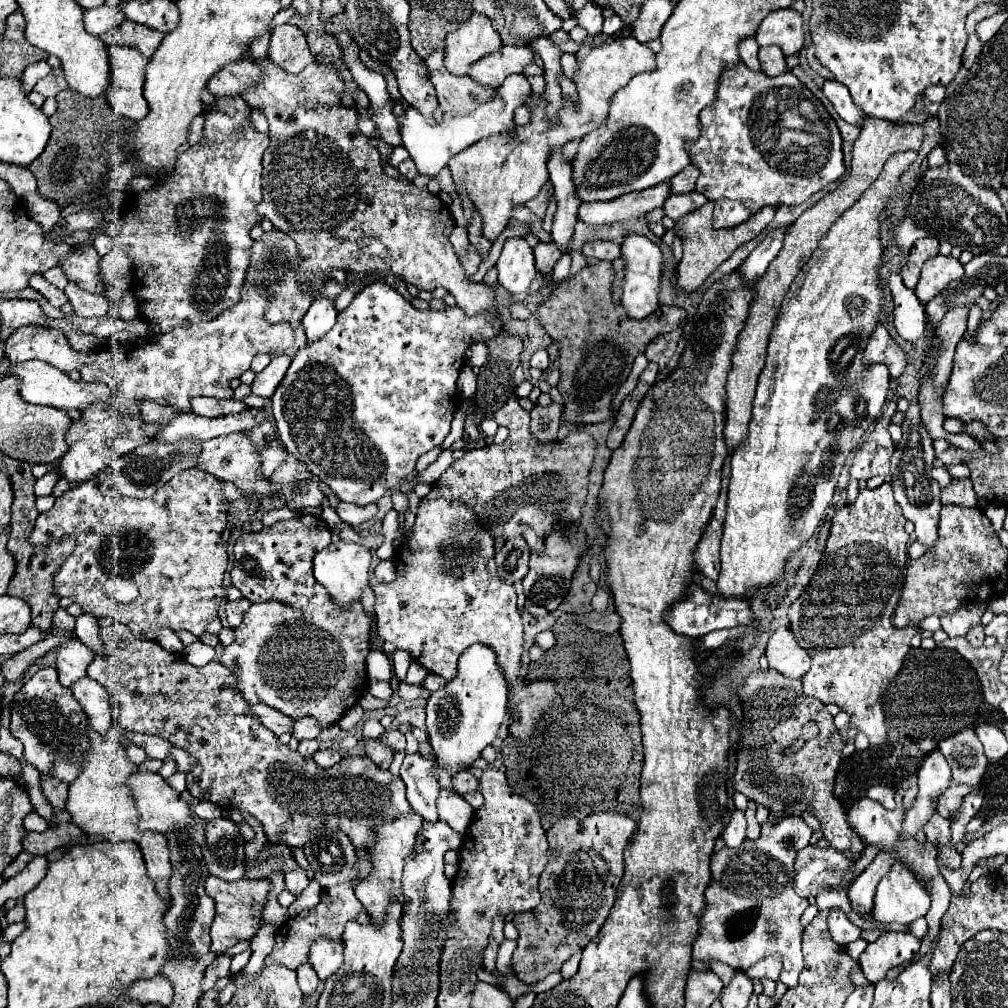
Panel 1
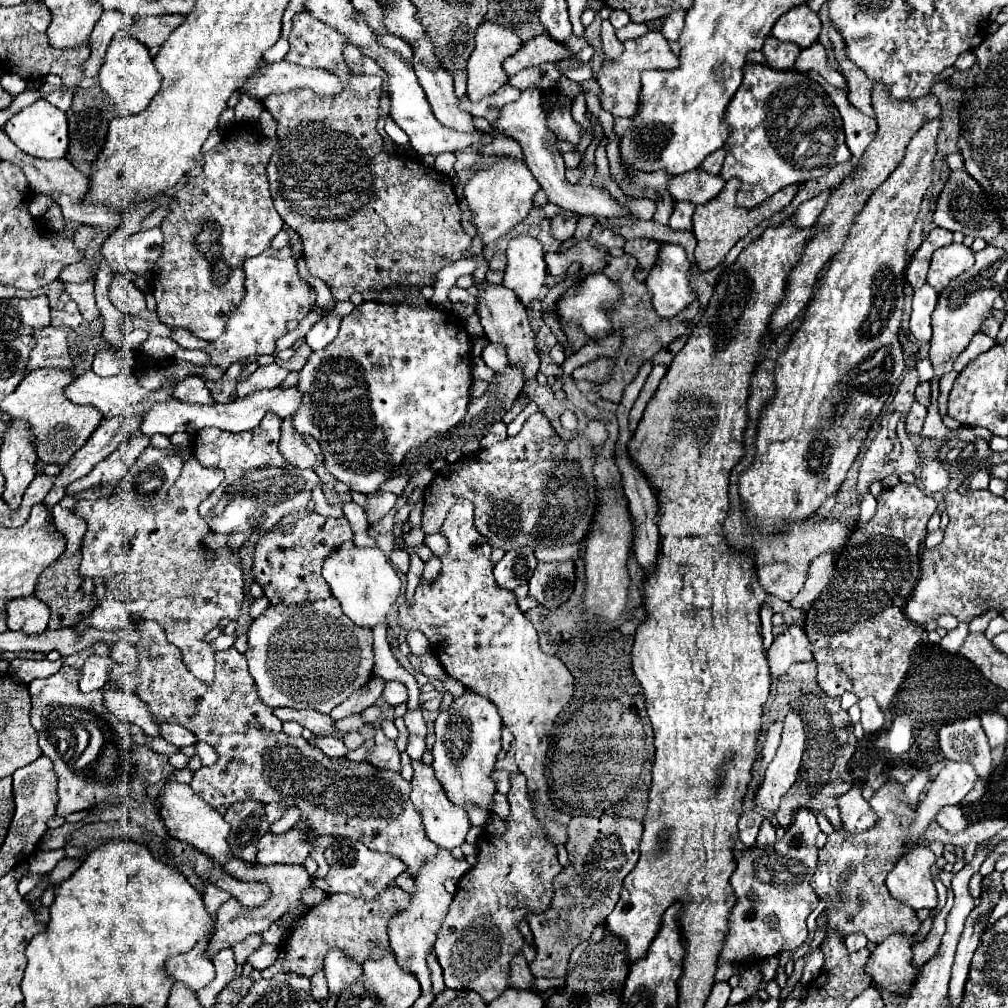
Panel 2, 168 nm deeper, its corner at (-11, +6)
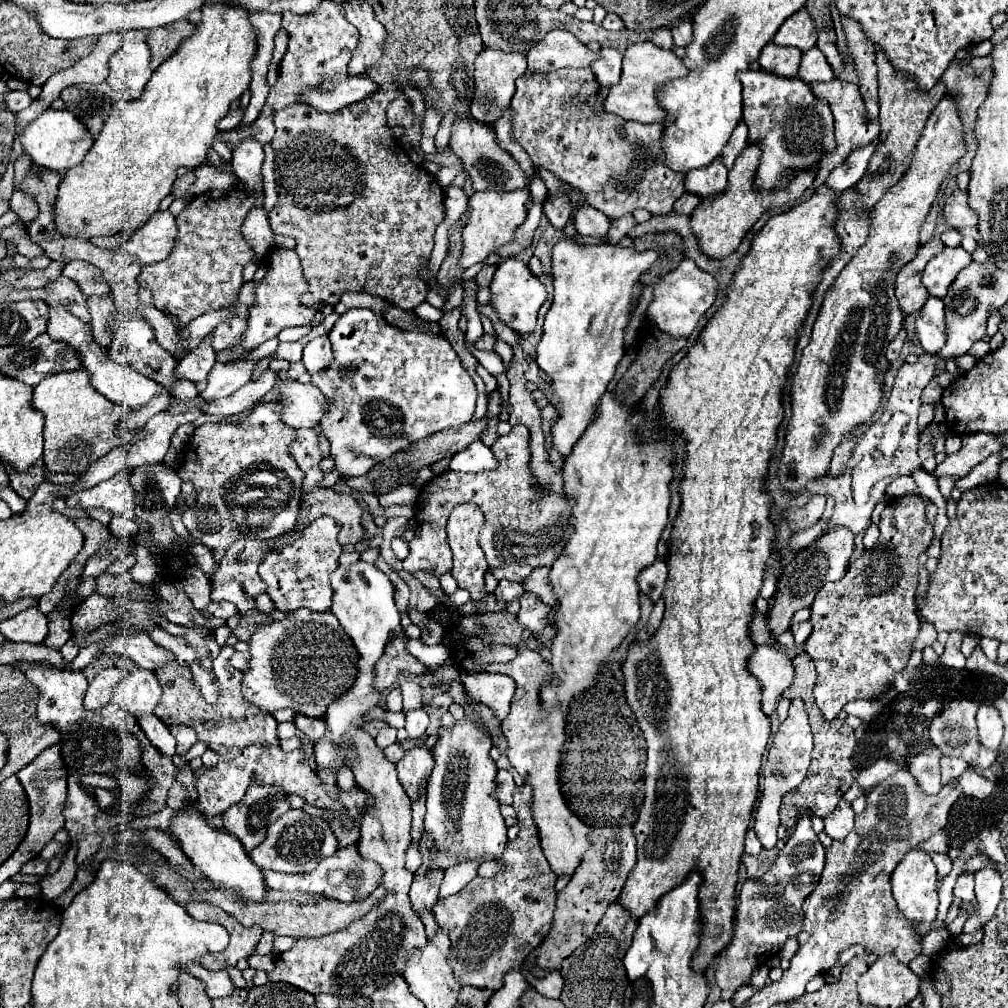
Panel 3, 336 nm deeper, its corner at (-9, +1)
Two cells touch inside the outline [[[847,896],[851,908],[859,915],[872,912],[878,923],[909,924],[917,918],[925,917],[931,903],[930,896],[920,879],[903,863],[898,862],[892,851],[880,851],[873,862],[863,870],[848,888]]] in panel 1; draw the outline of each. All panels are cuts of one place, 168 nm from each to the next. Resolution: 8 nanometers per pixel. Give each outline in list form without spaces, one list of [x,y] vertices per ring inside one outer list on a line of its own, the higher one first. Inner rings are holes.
[[[880,851],[866,870],[852,881],[847,891],[852,910],[861,916],[872,912],[879,881],[889,873],[889,869],[896,862],[898,862],[897,855],[892,851]]]
[[[896,862],[879,881],[872,915],[878,923],[909,924],[925,917],[931,903],[920,879],[903,863]]]

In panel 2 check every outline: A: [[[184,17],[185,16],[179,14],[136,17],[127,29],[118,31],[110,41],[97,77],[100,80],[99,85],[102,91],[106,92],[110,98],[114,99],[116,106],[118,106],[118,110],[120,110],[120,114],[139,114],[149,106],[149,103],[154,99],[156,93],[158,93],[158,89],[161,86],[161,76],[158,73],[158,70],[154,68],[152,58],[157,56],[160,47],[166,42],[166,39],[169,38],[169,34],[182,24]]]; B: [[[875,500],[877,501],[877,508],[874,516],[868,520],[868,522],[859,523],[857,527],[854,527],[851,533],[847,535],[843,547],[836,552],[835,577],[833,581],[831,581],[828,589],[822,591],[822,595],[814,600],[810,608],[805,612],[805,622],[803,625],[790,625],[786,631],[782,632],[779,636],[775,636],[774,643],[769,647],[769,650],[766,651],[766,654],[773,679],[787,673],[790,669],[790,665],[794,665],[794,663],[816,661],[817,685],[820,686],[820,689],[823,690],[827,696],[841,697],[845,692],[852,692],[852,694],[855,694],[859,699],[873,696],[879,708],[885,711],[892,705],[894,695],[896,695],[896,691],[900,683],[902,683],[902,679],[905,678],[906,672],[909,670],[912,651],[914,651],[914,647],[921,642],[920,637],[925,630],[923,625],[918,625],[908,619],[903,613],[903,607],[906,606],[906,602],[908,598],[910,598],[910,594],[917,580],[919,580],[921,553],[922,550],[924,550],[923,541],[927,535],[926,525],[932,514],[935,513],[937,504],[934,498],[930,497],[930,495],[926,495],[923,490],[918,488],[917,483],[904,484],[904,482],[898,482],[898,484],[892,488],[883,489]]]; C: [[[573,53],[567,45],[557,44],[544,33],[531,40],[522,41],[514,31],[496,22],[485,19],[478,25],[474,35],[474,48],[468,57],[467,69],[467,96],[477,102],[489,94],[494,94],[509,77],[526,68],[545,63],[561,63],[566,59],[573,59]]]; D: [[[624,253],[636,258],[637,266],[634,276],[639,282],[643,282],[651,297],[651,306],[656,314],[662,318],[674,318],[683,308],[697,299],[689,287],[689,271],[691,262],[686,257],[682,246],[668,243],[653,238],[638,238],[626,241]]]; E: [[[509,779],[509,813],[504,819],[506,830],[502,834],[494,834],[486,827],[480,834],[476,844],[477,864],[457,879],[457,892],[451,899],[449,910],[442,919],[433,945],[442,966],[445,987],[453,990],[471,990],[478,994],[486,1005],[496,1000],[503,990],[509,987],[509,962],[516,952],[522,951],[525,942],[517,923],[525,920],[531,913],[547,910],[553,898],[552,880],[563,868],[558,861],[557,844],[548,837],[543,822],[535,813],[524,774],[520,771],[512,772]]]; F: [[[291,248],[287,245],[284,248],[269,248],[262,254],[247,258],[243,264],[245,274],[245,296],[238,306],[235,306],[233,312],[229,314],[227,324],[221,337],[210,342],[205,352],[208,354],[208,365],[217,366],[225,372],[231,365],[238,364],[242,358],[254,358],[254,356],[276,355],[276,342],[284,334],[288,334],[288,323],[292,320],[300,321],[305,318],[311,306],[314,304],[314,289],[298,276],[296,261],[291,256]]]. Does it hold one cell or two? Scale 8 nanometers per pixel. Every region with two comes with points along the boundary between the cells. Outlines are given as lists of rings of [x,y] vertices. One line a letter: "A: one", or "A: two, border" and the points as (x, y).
A: two, border (124, 30), (135, 37), (152, 57)
B: two, border (803, 625), (802, 629), (812, 645), (812, 657), (814, 660)
C: two, border (523, 41), (501, 64), (501, 68), (509, 76)
D: two, border (661, 243), (658, 246), (655, 260), (644, 282)
E: one
F: one

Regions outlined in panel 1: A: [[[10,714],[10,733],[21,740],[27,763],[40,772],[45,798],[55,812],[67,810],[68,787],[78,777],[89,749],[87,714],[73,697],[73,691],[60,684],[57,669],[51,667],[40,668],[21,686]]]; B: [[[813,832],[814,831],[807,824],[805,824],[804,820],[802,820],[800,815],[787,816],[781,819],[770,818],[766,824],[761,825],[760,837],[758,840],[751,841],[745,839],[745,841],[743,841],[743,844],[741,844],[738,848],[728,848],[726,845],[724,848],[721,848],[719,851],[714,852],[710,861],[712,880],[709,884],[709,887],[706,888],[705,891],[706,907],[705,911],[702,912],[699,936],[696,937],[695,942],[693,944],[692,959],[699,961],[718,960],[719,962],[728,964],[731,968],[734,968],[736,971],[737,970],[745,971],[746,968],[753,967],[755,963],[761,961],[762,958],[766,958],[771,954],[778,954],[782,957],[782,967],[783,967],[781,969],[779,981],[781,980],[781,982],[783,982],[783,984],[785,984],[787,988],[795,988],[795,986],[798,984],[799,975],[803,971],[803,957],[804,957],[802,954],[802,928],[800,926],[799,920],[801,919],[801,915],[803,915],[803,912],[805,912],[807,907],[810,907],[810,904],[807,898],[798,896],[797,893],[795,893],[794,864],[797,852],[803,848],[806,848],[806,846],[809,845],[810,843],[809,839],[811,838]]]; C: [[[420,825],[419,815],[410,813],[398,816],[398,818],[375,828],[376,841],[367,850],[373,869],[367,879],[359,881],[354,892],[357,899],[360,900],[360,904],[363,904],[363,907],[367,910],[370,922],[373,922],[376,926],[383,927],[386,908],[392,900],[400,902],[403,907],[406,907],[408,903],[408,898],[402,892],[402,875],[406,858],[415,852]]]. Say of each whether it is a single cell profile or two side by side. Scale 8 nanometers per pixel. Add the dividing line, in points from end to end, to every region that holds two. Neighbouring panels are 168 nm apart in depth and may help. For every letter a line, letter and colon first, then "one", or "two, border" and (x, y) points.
A: two, border (41, 774), (47, 773), (52, 775), (68, 785)
B: one
C: one

